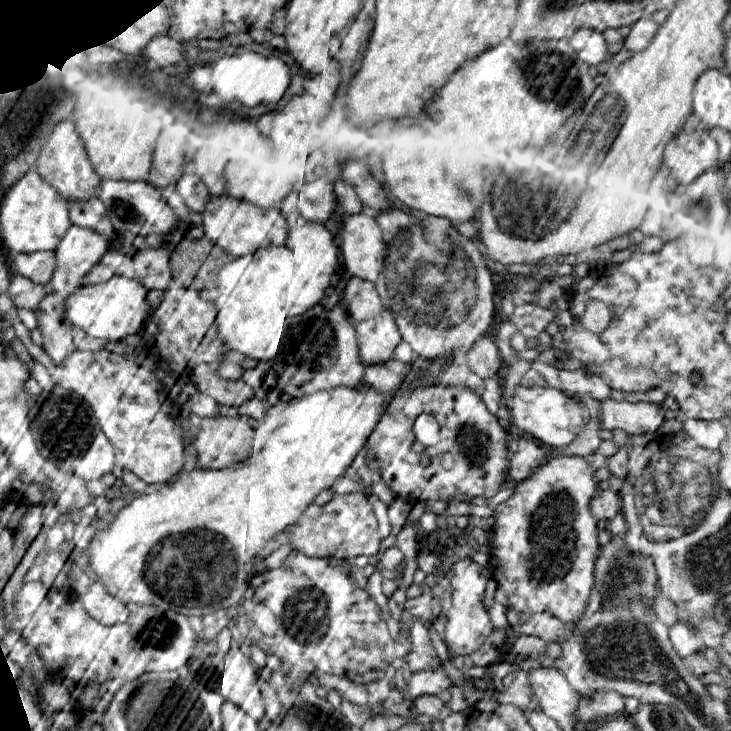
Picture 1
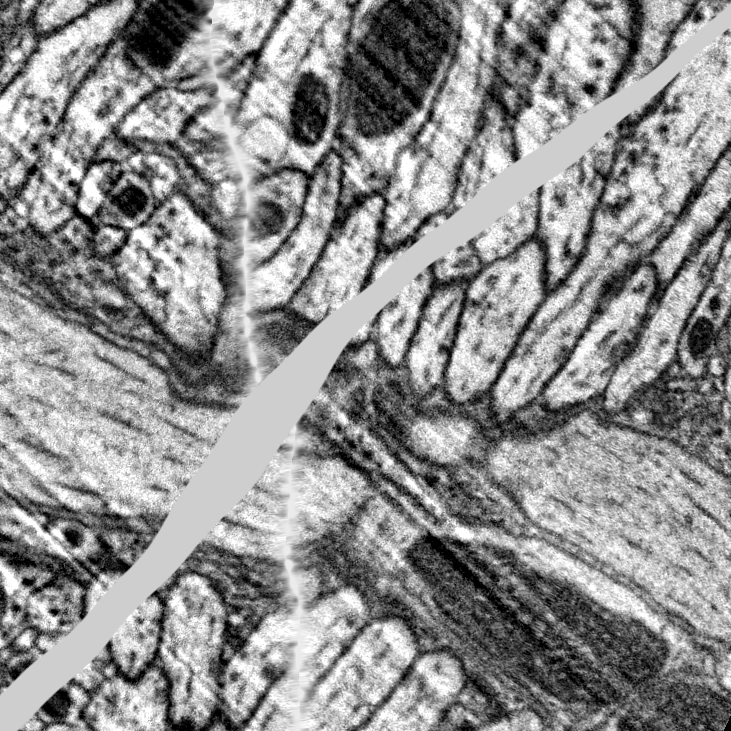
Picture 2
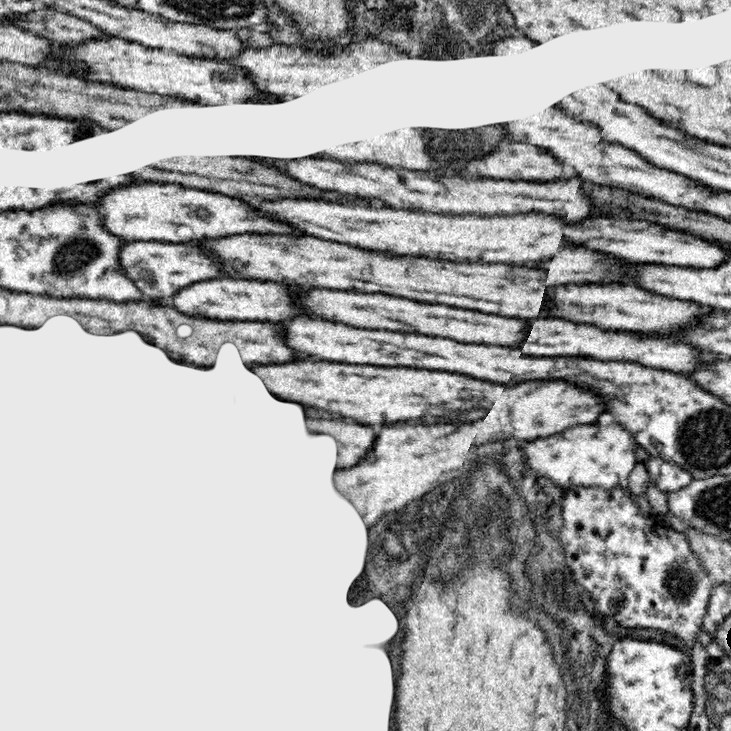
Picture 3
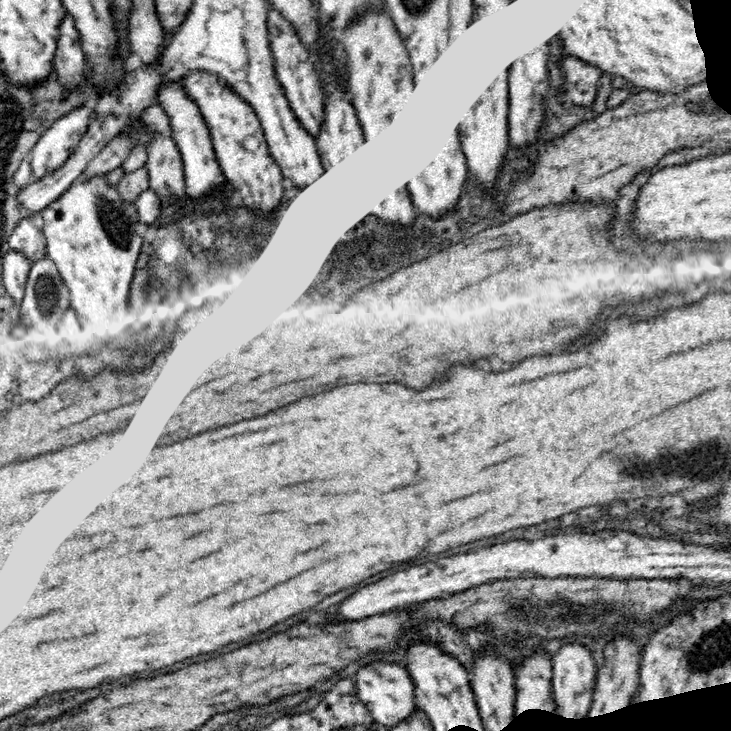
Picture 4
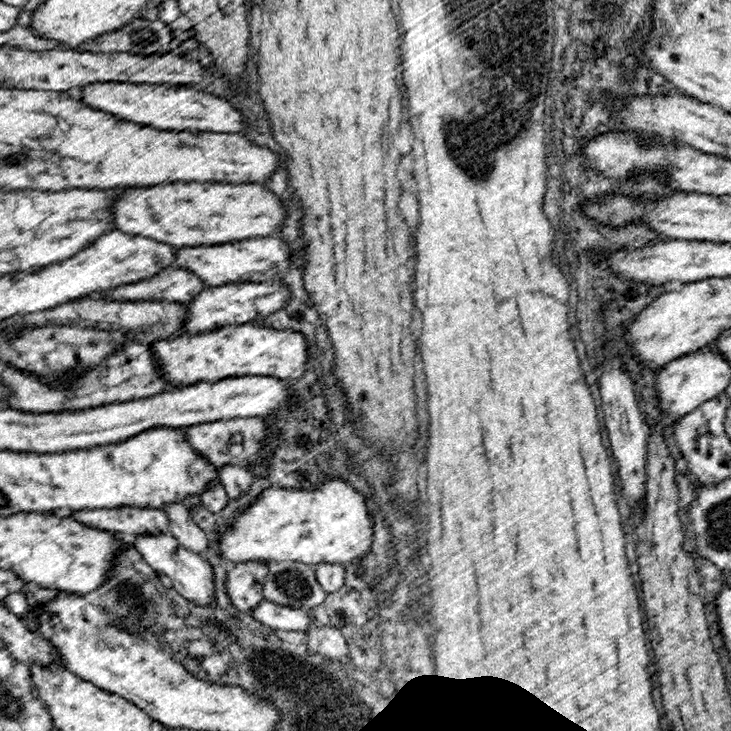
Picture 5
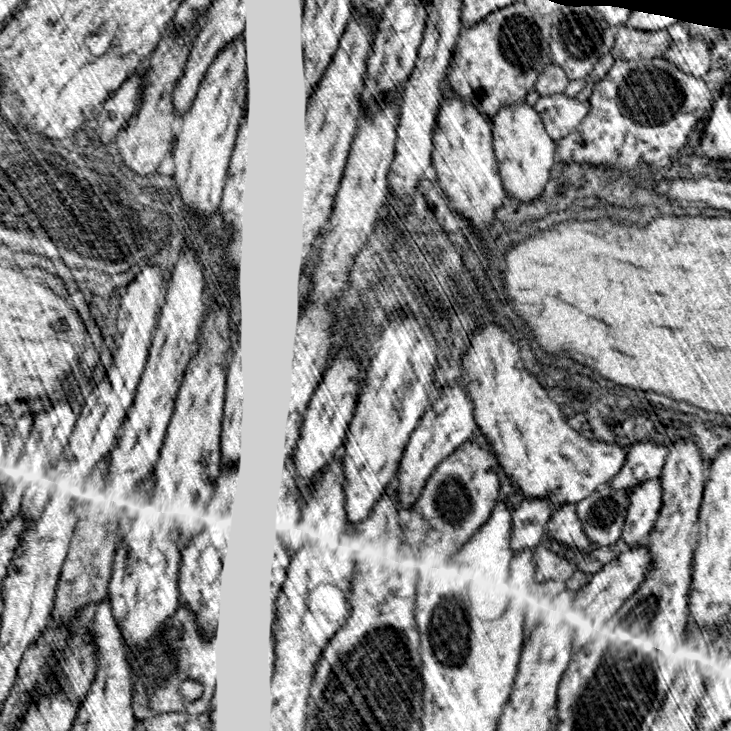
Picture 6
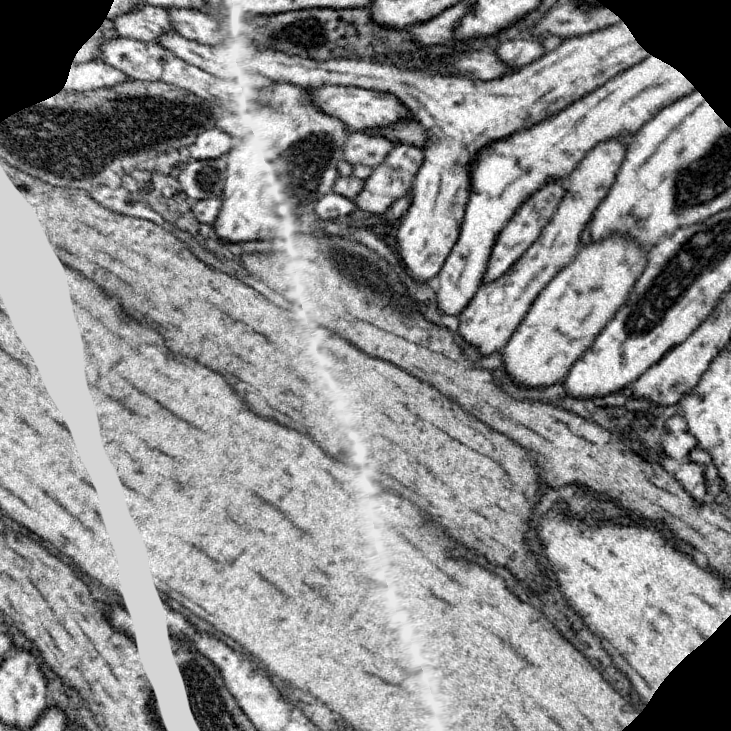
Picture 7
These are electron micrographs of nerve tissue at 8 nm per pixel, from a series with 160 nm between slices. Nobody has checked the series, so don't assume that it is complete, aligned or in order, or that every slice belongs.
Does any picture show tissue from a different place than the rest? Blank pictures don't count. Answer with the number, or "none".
1

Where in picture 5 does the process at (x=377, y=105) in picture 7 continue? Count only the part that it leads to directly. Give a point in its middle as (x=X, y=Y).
(x=192, y=578)

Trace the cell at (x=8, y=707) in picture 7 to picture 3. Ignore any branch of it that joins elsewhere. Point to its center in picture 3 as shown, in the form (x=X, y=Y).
(x=592, y=455)

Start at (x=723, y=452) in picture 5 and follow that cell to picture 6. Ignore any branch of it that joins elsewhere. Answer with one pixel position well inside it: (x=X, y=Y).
(x=559, y=115)

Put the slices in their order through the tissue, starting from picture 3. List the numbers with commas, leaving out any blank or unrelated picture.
3, 6, 2, 5, 4, 7

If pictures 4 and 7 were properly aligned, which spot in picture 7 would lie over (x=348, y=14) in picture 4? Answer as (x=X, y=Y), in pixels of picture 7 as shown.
(x=591, y=260)

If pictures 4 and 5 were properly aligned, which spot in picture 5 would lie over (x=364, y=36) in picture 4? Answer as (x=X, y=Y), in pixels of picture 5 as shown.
(x=95, y=223)

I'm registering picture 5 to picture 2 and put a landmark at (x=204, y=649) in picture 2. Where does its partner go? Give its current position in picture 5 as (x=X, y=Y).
(x=651, y=321)

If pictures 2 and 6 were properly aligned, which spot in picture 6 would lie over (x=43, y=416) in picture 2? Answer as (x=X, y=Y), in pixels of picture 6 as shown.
(x=629, y=289)

